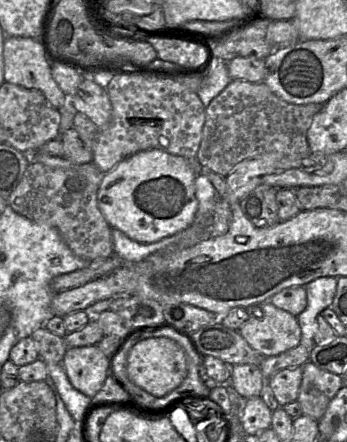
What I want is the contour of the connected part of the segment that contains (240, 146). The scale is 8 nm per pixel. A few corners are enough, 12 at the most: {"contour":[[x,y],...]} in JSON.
{"contour":[[232,80],[195,159],[226,177],[269,152],[306,157],[322,106]]}

